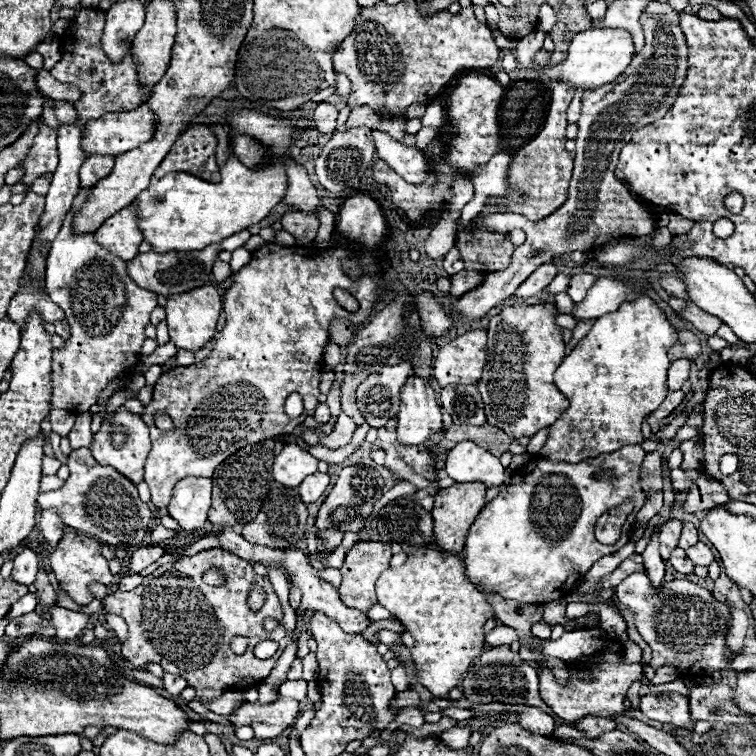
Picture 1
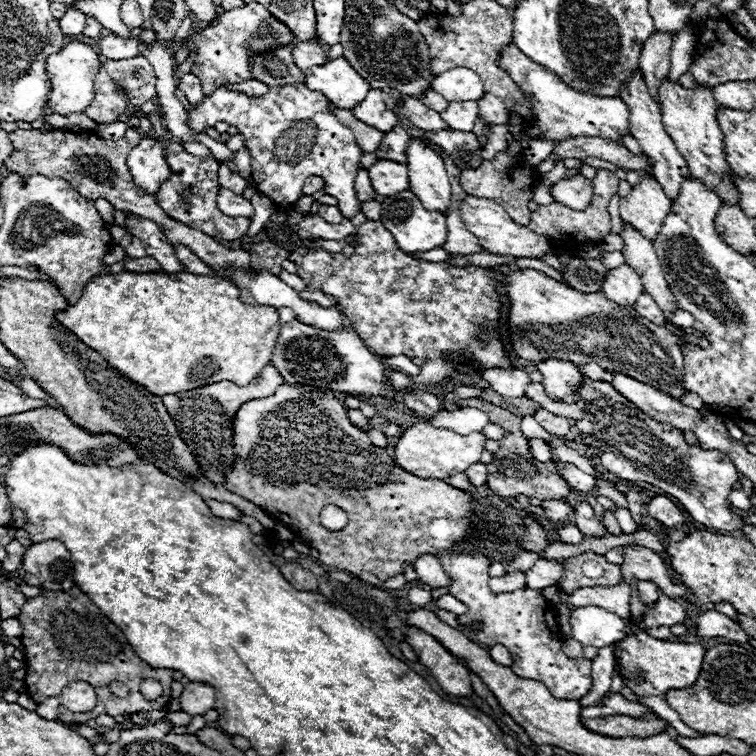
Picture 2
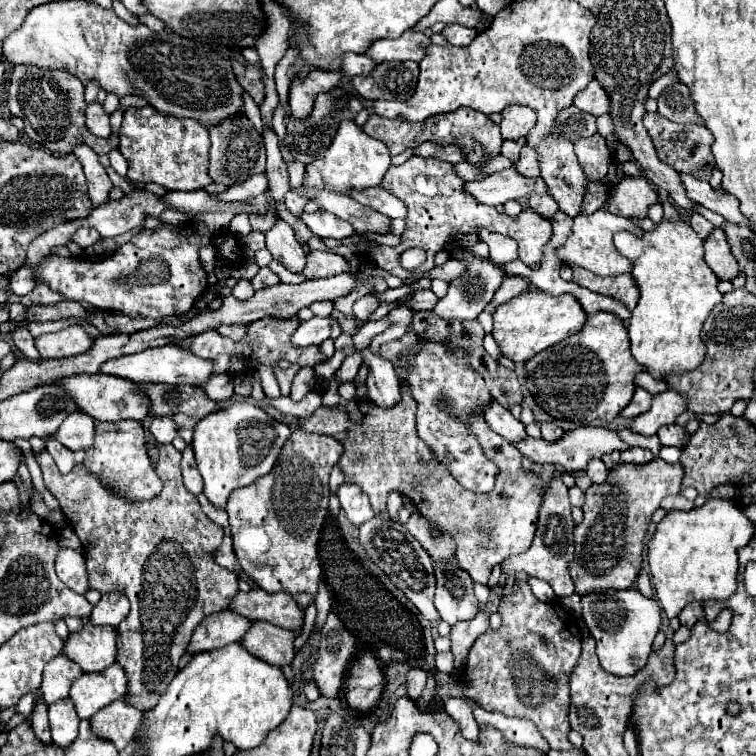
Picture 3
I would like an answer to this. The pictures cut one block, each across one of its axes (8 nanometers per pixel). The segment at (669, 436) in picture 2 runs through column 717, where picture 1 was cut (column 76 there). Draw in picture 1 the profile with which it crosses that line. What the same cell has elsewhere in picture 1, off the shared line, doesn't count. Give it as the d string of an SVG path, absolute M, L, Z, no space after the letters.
M90 448L72 450L66 464L70 468L70 478L62 488L40 494L40 508L54 510L66 526L76 528L88 536L96 536L110 546L142 546L148 534L152 512L140 500L136 484L118 474L112 466L100 466L94 462Z

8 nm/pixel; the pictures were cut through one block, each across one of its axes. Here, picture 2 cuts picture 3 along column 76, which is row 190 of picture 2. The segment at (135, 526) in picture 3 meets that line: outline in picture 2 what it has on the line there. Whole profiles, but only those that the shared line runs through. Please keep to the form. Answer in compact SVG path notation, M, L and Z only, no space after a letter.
M502 150L496 154L494 160L484 160L482 166L478 166L476 170L464 170L460 176L460 184L462 188L478 198L490 198L494 202L498 202L514 222L524 224L530 220L530 210L528 210L528 202L534 196L534 188L540 180L540 174L536 168L532 168L530 164L526 164L524 156L510 156L508 150Z

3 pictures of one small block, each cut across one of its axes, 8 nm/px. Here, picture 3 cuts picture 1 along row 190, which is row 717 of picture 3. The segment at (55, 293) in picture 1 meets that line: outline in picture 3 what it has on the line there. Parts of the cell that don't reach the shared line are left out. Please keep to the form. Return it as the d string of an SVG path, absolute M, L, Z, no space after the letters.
M114 662L102 672L82 674L70 688L70 700L74 702L76 714L84 720L110 702L120 700L126 694L126 686L126 672Z

